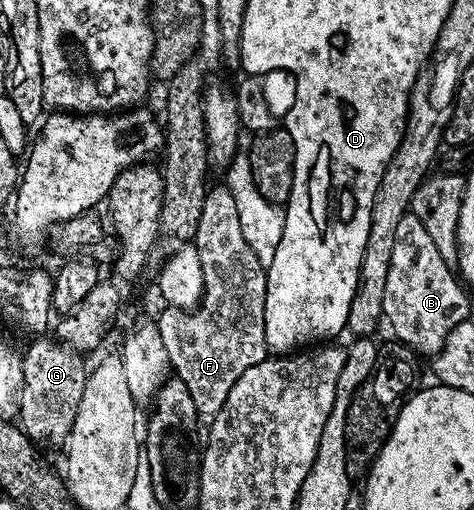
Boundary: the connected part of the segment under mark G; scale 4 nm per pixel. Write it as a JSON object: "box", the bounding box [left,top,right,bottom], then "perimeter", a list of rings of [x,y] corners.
{"box":[18,336,89,447],"perimeter":[[[39,336],[26,351],[22,351],[23,387],[19,393],[18,425],[32,442],[62,447],[77,416],[81,392],[87,383],[89,366],[83,363],[84,355],[78,350],[56,340]]]}

